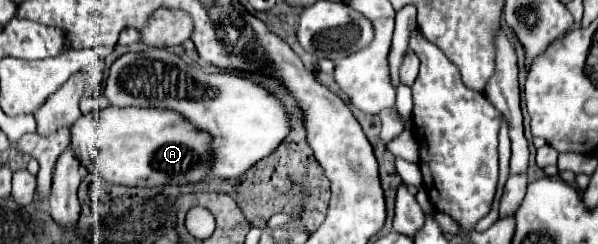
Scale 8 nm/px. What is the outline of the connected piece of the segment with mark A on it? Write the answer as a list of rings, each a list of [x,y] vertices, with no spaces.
[[[101,108],[71,126],[75,158],[105,182],[121,186],[189,184],[207,178],[209,138],[207,132],[193,130],[181,114],[159,108]]]

